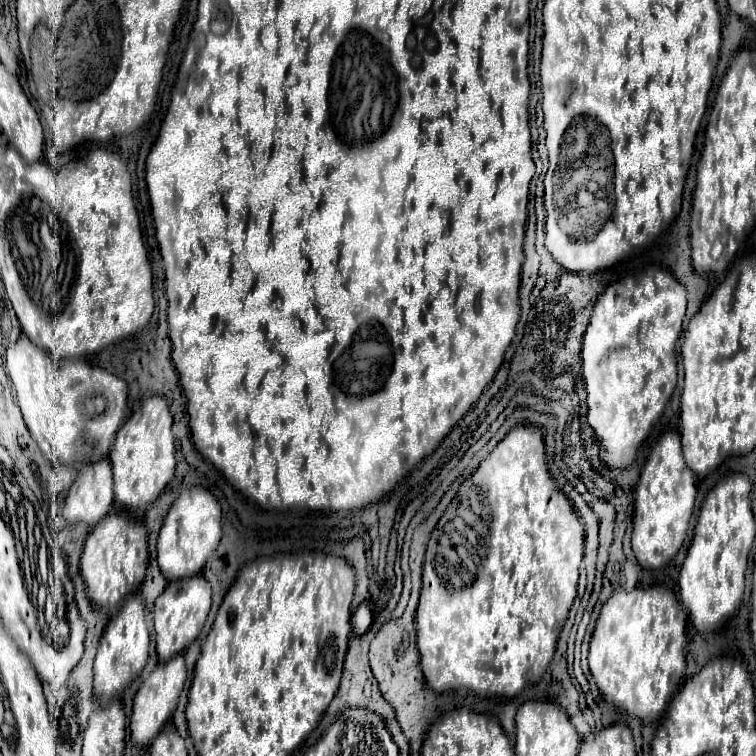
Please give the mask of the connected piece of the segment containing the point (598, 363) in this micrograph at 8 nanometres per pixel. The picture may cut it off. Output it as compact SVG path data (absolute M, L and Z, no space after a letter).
M657 266L628 274L607 286L599 296L591 322L583 336L583 382L587 390L587 424L593 428L599 460L611 470L633 466L643 440L649 436L653 424L663 416L667 402L677 386L677 340L683 332L683 316L687 306L687 292L671 272Z

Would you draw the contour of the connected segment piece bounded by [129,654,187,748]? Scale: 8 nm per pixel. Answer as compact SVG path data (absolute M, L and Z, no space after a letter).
M179 654L179 658L171 658L171 662L159 664L151 672L151 676L141 684L139 692L135 694L131 720L129 720L131 740L139 748L149 746L155 740L155 736L161 732L165 722L169 722L173 718L173 712L175 712L177 702L179 702L179 694L181 694L183 684L185 684L185 678L187 678L187 674L185 674L185 660L183 660L183 654Z

